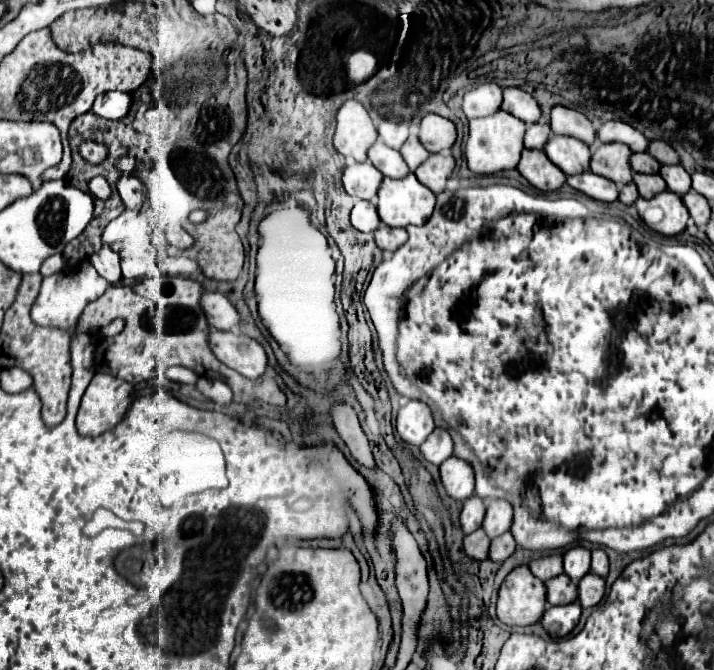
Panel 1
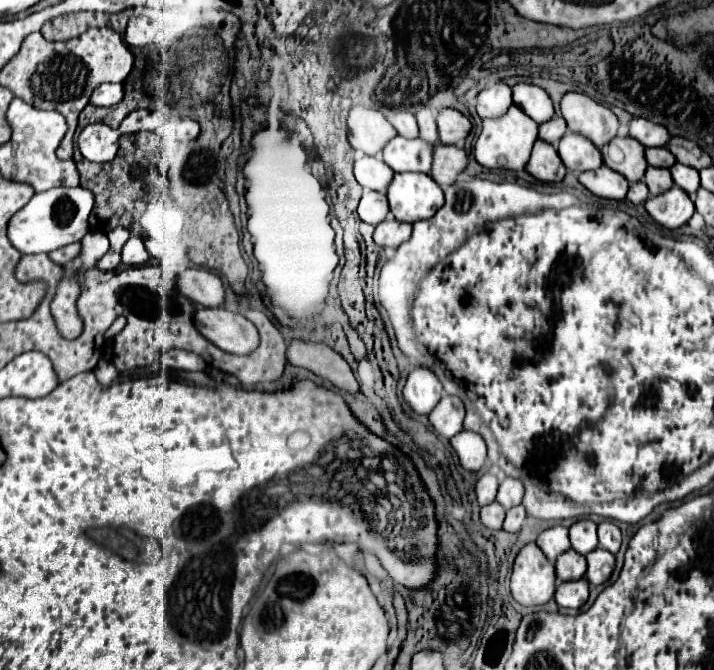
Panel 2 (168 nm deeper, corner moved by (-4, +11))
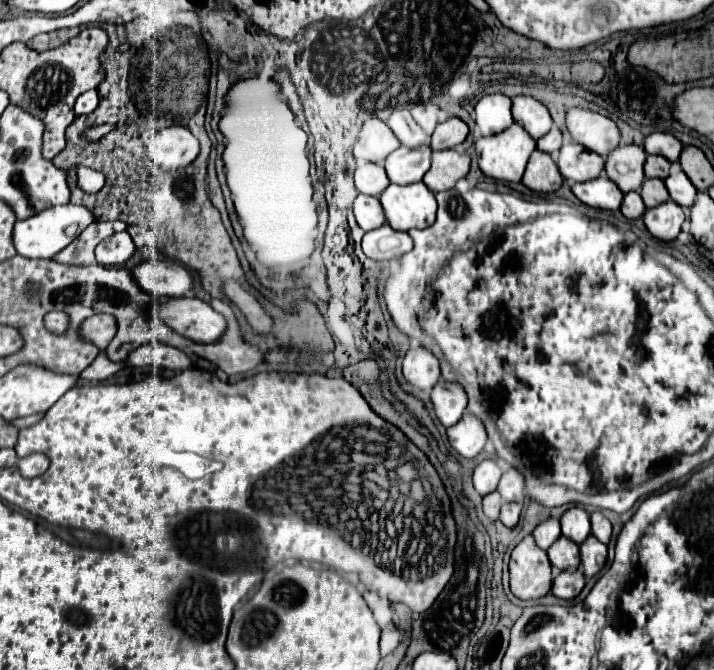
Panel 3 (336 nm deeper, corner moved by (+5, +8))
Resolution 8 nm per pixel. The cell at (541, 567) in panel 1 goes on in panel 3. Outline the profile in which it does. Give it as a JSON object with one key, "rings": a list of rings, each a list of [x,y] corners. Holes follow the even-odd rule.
{"rings":[[[549,518],[545,522],[541,522],[535,530],[533,530],[533,536],[537,540],[537,546],[547,550],[559,536],[561,536],[561,526],[559,526],[559,520],[557,518]]]}

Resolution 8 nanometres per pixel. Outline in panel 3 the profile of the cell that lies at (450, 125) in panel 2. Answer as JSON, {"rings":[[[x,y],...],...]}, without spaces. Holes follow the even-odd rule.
{"rings":[[[449,118],[445,122],[441,122],[431,138],[431,148],[433,150],[449,150],[457,144],[461,144],[467,138],[467,124],[459,118]]]}

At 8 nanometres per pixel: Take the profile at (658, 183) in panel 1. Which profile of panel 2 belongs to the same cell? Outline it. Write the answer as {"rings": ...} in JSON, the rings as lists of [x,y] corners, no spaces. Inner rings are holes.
{"rings":[[[648,167],[646,175],[644,175],[644,183],[650,189],[650,195],[660,195],[666,189],[670,189],[674,185],[672,175],[668,169],[660,169],[660,167]]]}

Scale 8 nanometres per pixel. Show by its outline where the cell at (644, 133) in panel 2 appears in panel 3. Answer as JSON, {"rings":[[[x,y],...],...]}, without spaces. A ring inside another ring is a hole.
{"rings":[[[655,132],[651,136],[645,138],[645,152],[647,154],[659,154],[665,156],[669,162],[677,162],[679,160],[679,152],[685,146],[671,134],[663,134],[663,132]]]}

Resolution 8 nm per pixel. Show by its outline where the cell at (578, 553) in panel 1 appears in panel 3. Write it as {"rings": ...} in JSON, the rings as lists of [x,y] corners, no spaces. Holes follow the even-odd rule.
{"rings":[[[581,506],[569,508],[561,516],[561,530],[563,536],[573,540],[575,544],[581,544],[589,534],[591,534],[591,524],[589,524],[589,514]]]}

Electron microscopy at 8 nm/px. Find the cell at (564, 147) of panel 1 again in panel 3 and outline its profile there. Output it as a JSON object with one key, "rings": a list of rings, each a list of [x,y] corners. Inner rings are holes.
{"rings":[[[563,144],[557,166],[567,182],[587,182],[603,174],[603,156],[583,148],[581,144]]]}

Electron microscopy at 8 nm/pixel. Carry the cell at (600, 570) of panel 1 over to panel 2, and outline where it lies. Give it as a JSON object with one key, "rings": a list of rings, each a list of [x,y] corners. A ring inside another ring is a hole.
{"rings":[[[600,523],[598,525],[598,541],[600,541],[600,547],[610,551],[610,553],[618,553],[620,549],[620,543],[622,543],[622,537],[620,537],[620,529],[614,525],[614,523]]]}

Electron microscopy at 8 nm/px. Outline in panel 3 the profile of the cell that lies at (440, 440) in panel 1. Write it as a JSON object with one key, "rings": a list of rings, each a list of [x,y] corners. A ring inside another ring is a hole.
{"rings":[[[439,380],[431,390],[431,400],[435,406],[437,418],[447,428],[459,422],[459,418],[463,416],[463,410],[467,408],[467,392],[459,382]]]}

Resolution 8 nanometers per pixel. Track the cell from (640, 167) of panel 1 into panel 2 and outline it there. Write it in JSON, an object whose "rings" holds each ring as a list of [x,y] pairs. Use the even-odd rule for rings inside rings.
{"rings":[[[648,147],[646,161],[652,167],[672,167],[676,163],[676,157],[666,147]]]}

